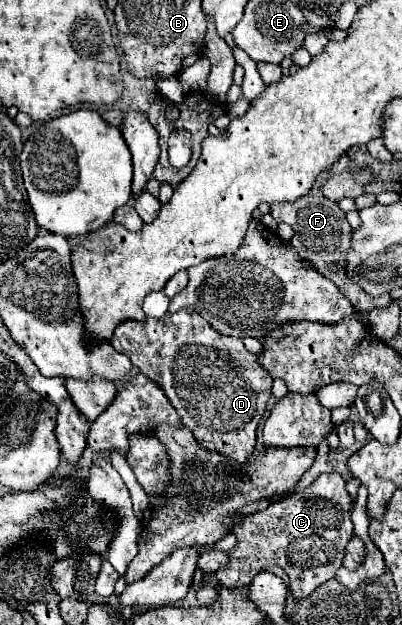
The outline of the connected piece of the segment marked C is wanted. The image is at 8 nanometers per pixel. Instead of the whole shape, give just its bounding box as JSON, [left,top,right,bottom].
[216,473,354,599]

